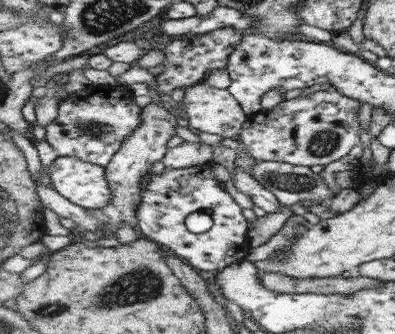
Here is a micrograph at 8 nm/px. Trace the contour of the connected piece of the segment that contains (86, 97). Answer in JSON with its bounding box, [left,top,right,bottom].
[47,88,144,168]

